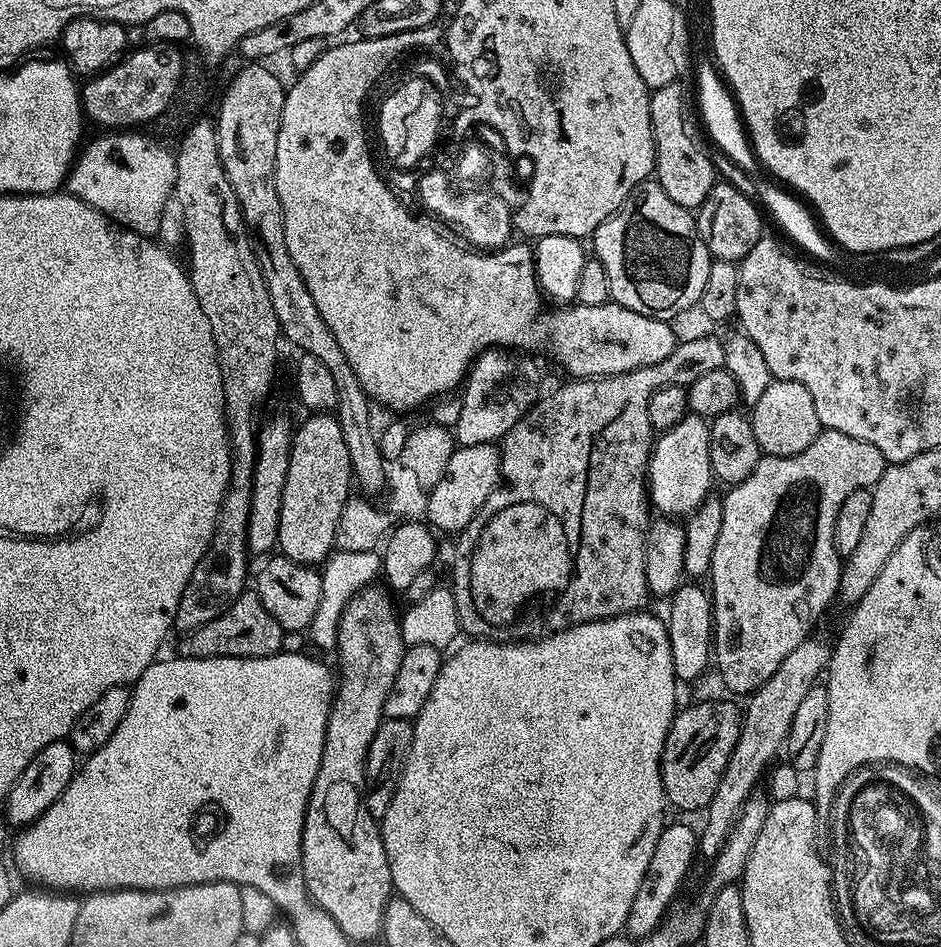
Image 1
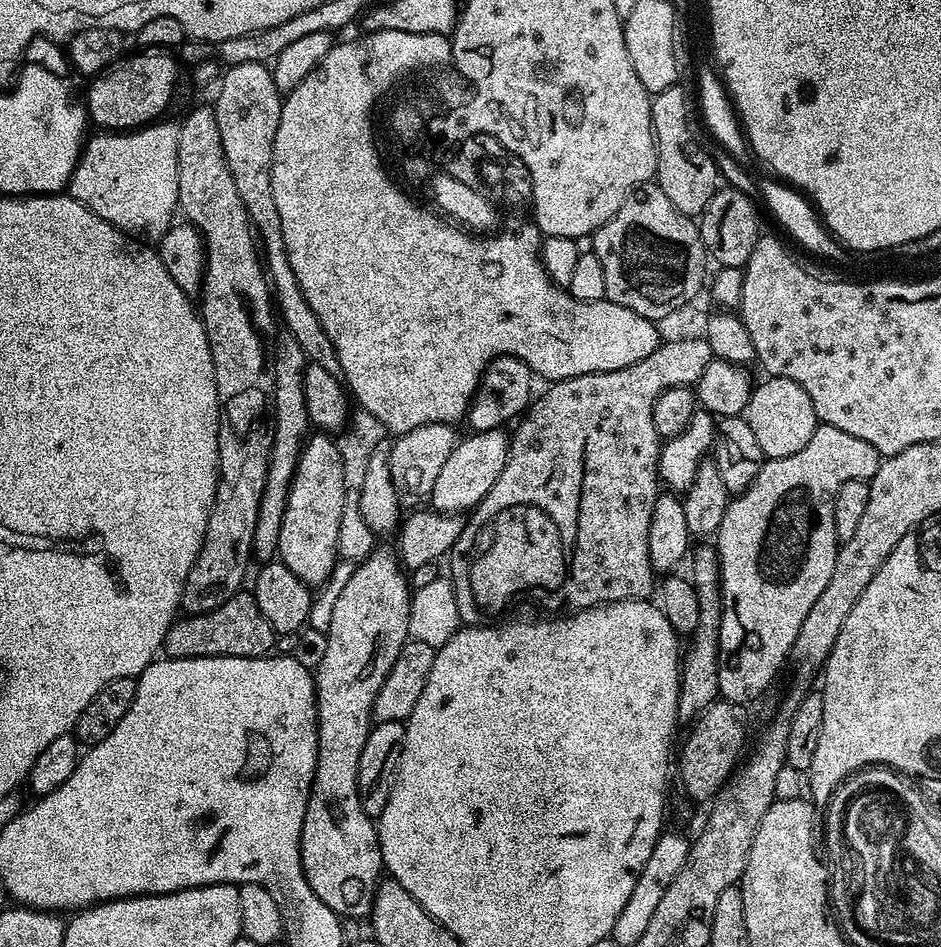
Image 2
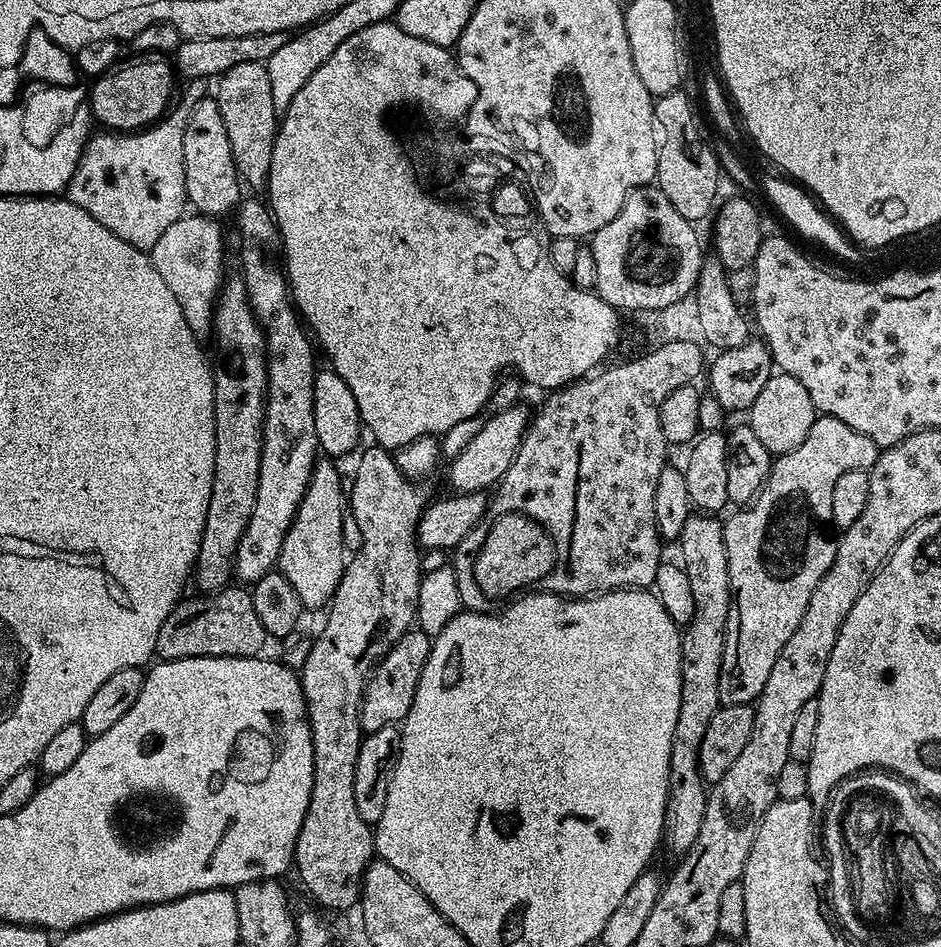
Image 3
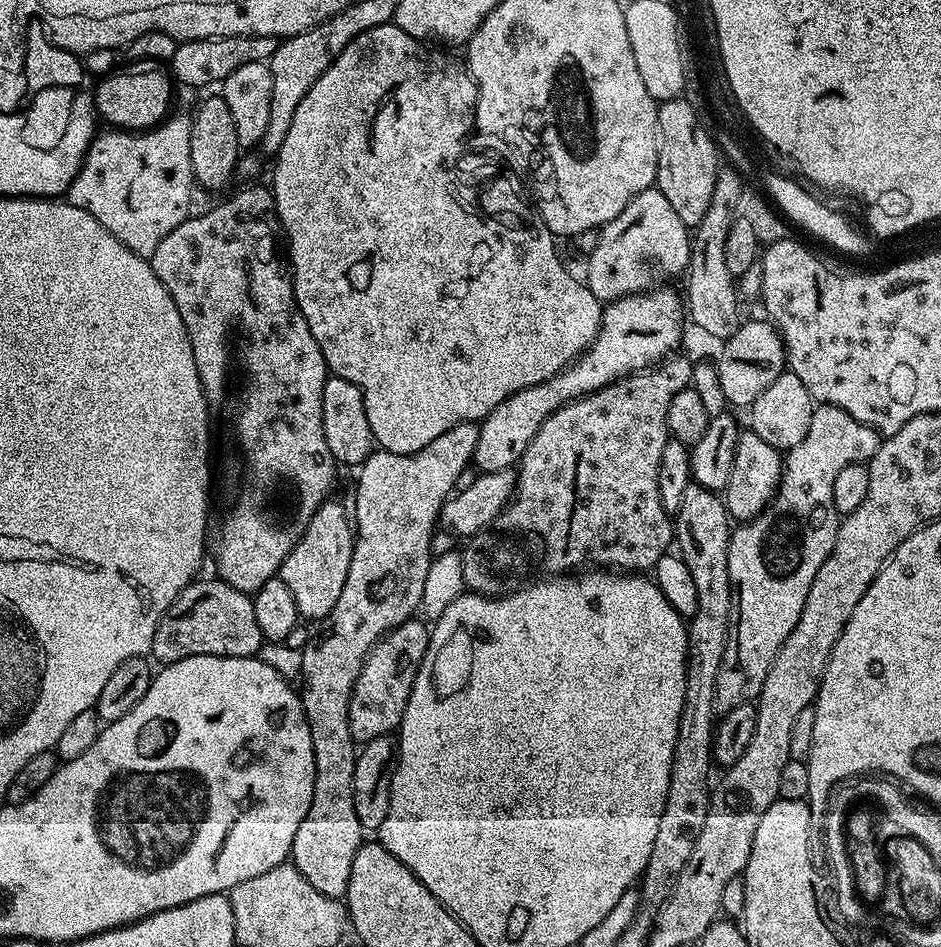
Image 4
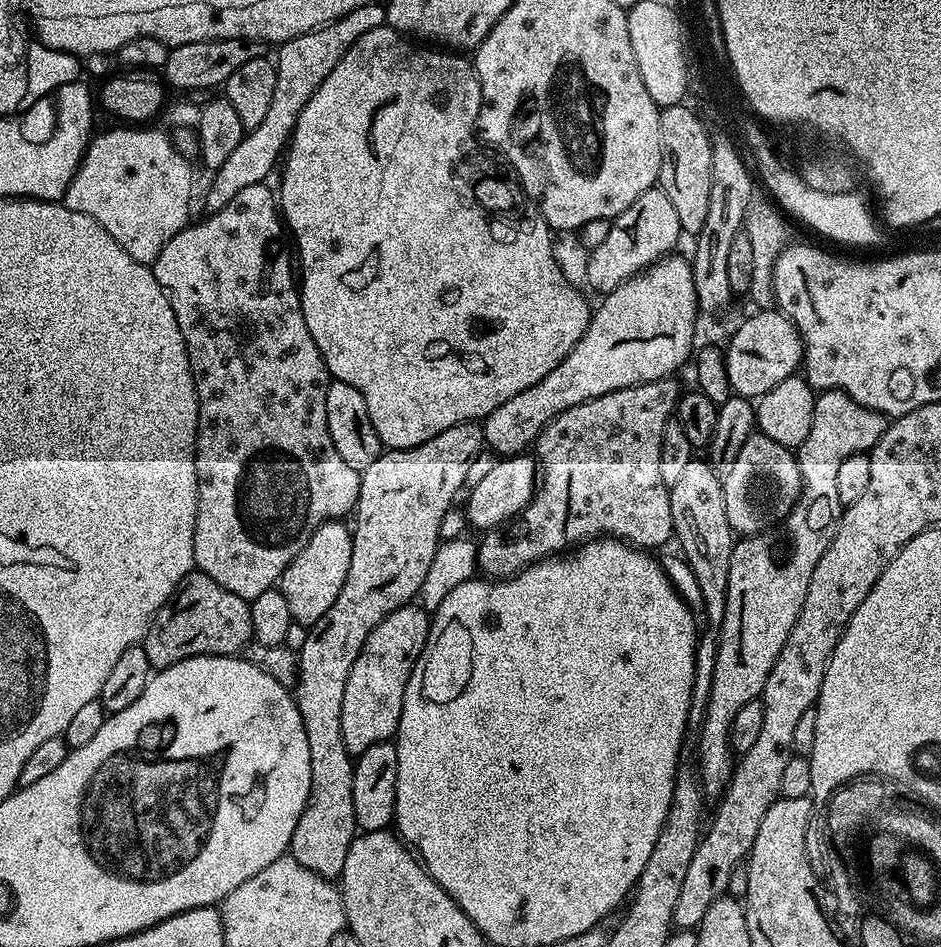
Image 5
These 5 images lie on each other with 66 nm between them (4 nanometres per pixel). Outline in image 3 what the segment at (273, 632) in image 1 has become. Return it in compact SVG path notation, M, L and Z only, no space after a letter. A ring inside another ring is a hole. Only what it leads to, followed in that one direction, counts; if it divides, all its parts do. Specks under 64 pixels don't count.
M247 587L221 588L211 594L196 594L193 600L181 599L174 611L162 622L162 630L158 630L158 642L155 655L161 661L181 660L195 656L254 656L259 657L264 648L266 633L262 622L258 622L258 614L254 614L254 602L251 591Z

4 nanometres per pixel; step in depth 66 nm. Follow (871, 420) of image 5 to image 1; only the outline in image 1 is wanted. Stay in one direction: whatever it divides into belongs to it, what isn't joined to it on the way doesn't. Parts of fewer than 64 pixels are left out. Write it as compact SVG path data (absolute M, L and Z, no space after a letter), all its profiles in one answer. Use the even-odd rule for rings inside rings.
M824 430L821 431L818 438L814 438L814 442L810 442L810 446L806 446L806 450L802 450L802 454L794 454L793 456L765 456L761 455L758 466L754 466L754 470L750 474L750 478L743 480L741 484L731 485L727 489L728 493L723 493L722 503L724 509L722 510L722 530L718 533L718 546L714 546L714 558L712 559L712 570L710 573L710 581L712 580L712 588L710 587L710 605L712 608L712 618L714 621L714 668L720 671L720 676L724 679L724 684L732 692L744 692L743 694L751 694L757 692L763 684L768 681L770 674L774 674L774 670L778 670L778 666L782 666L782 661L785 660L786 654L790 654L790 650L794 650L794 646L798 646L803 642L807 636L813 635L814 629L812 628L816 624L816 619L823 614L824 610L828 606L828 602L837 597L840 584L840 569L842 567L842 557L839 552L836 551L836 539L834 538L834 522L838 518L838 506L842 506L842 502L846 502L847 496L854 490L859 488L872 489L878 482L878 478L882 478L886 467L886 461L884 455L878 450L878 446L870 446L870 442L862 442L858 438L850 438L850 434L842 434L838 430Z

